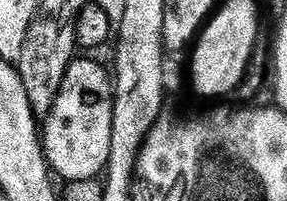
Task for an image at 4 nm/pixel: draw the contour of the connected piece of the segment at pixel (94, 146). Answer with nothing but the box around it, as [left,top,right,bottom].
[43,59,114,182]

